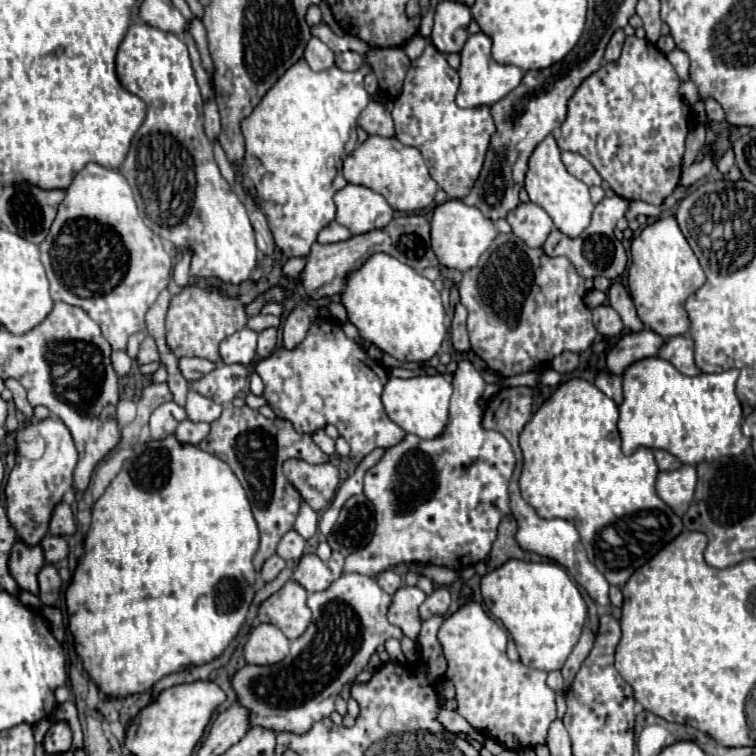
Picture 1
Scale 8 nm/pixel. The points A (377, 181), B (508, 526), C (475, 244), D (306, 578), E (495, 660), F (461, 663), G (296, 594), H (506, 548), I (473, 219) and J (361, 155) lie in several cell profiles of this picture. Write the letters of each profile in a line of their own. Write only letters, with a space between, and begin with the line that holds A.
A J
B H
C I
D
E F
G

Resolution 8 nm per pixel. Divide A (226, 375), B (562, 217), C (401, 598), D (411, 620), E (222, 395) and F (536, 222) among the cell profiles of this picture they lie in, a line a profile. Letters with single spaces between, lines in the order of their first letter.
A E
B
C D
F

